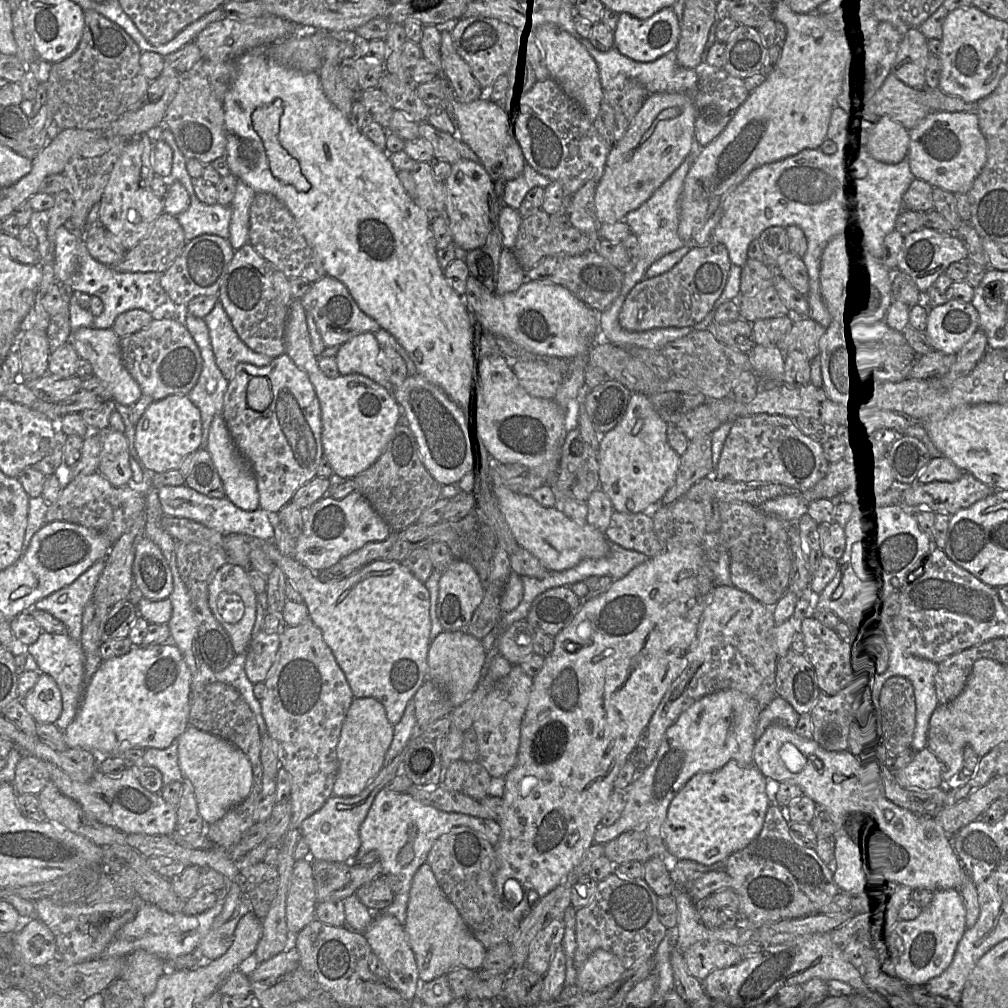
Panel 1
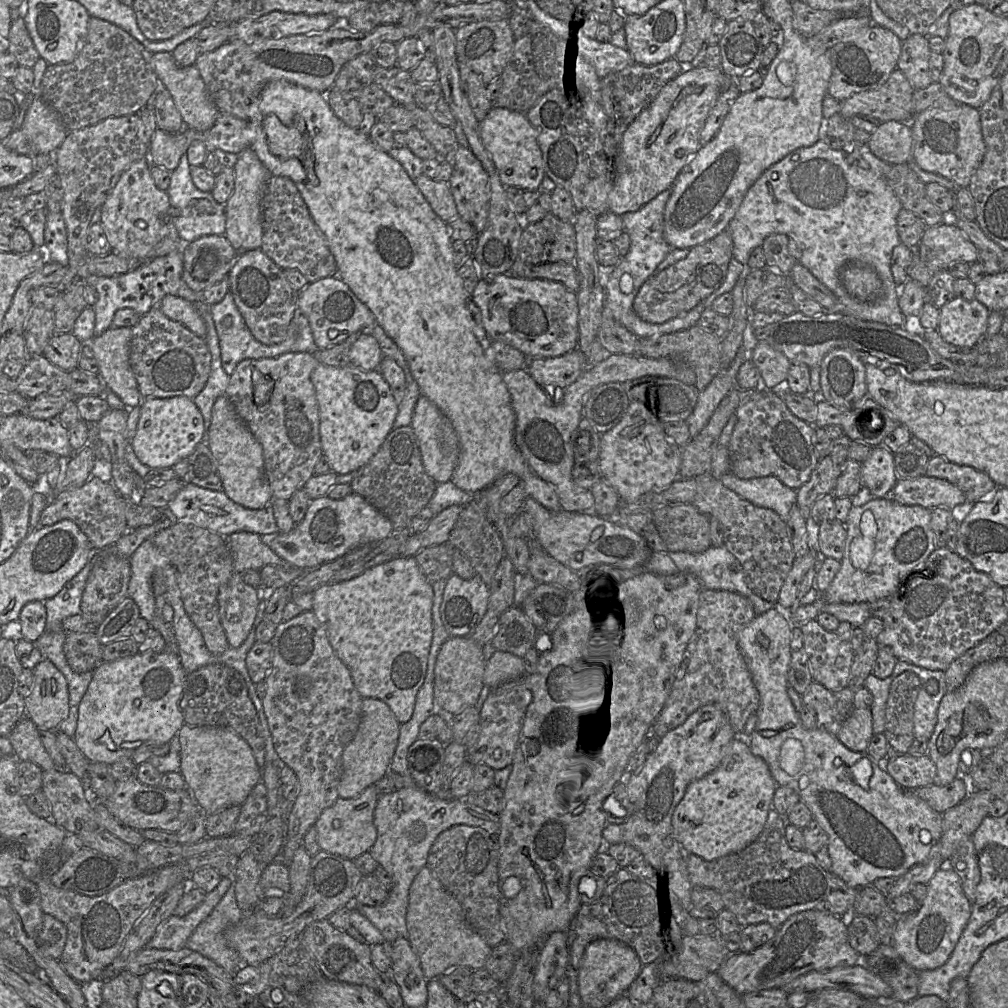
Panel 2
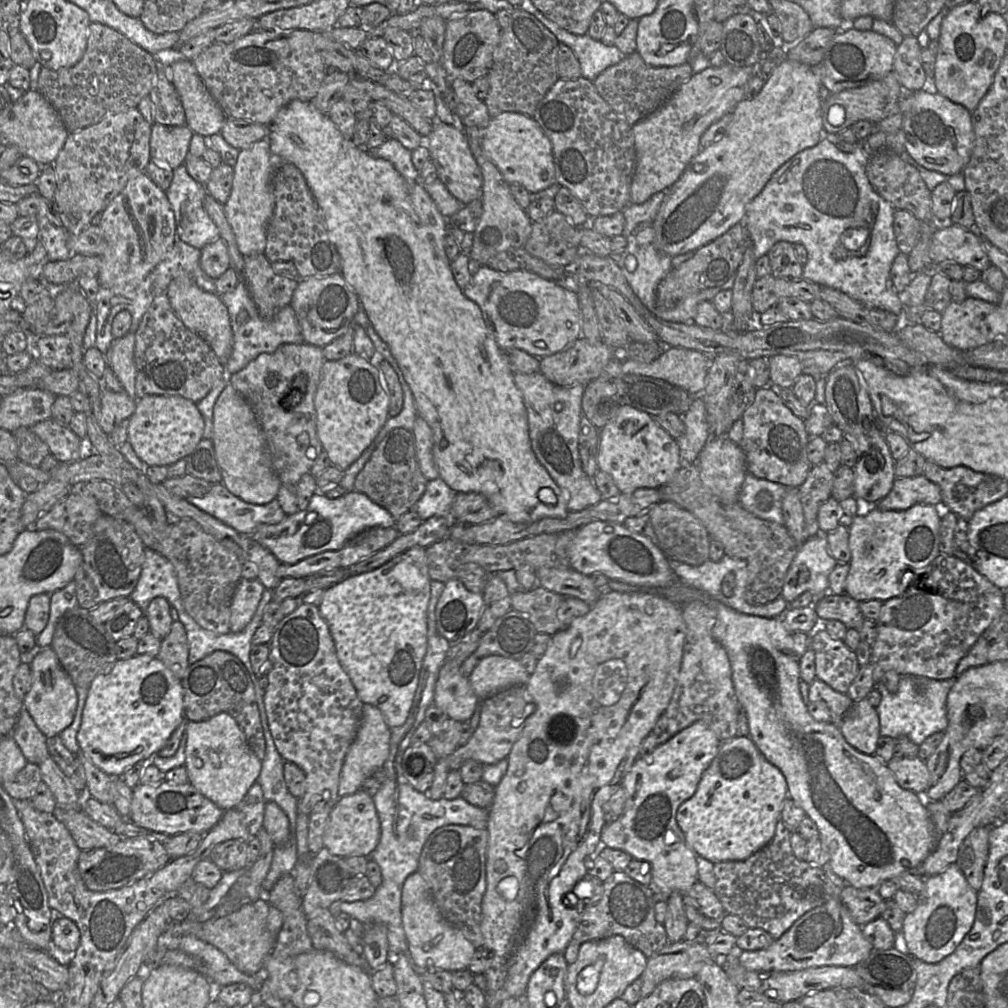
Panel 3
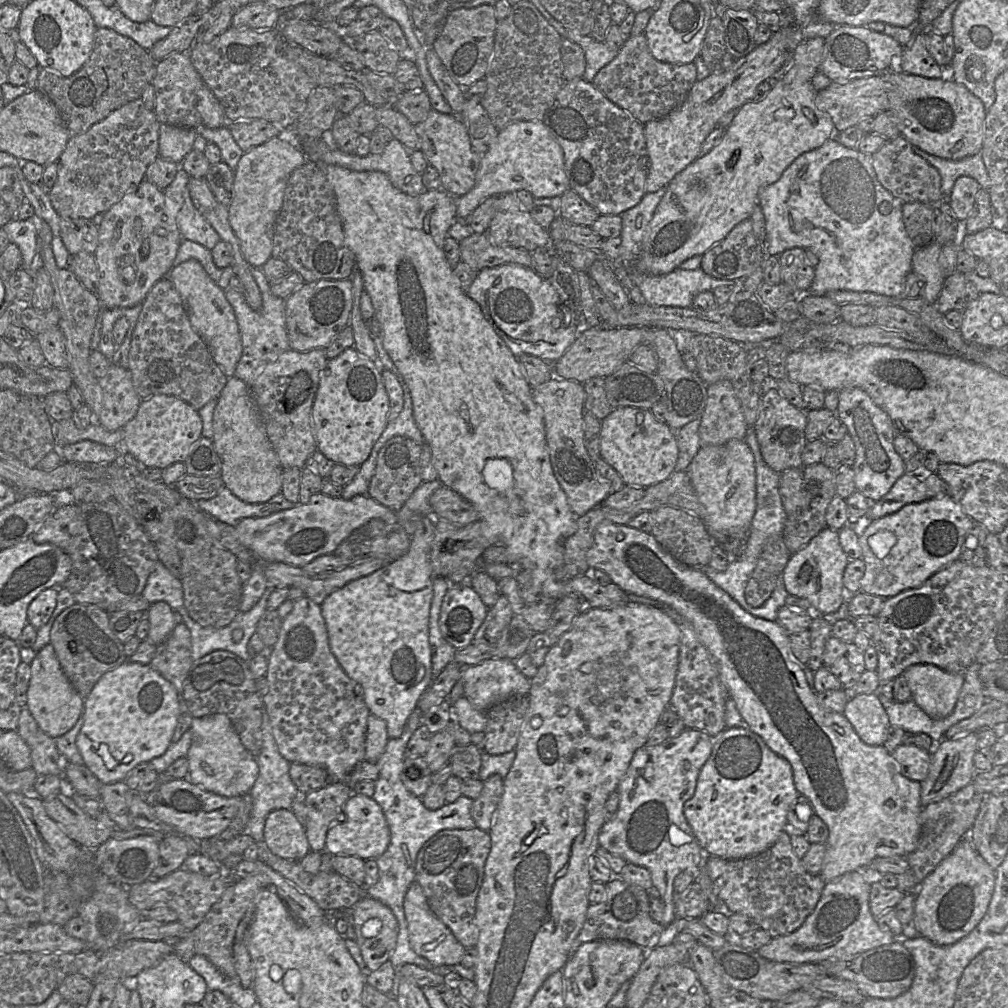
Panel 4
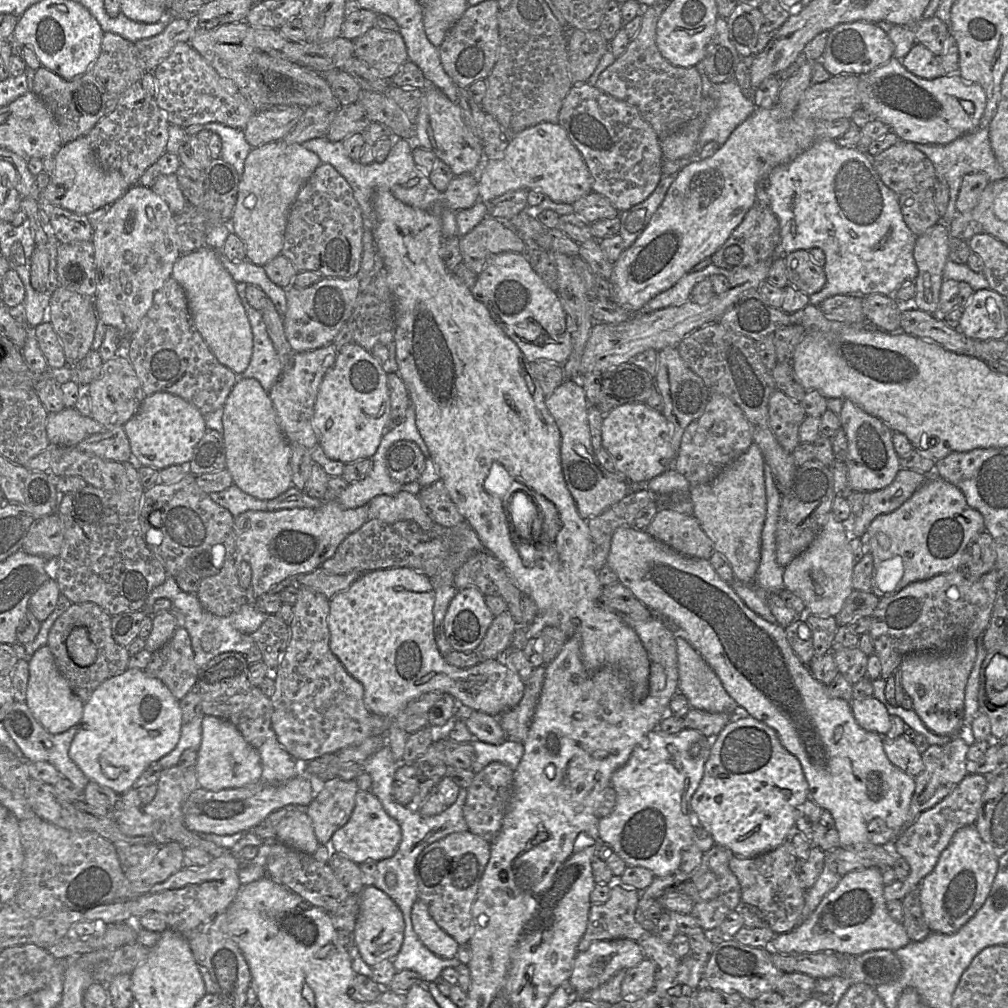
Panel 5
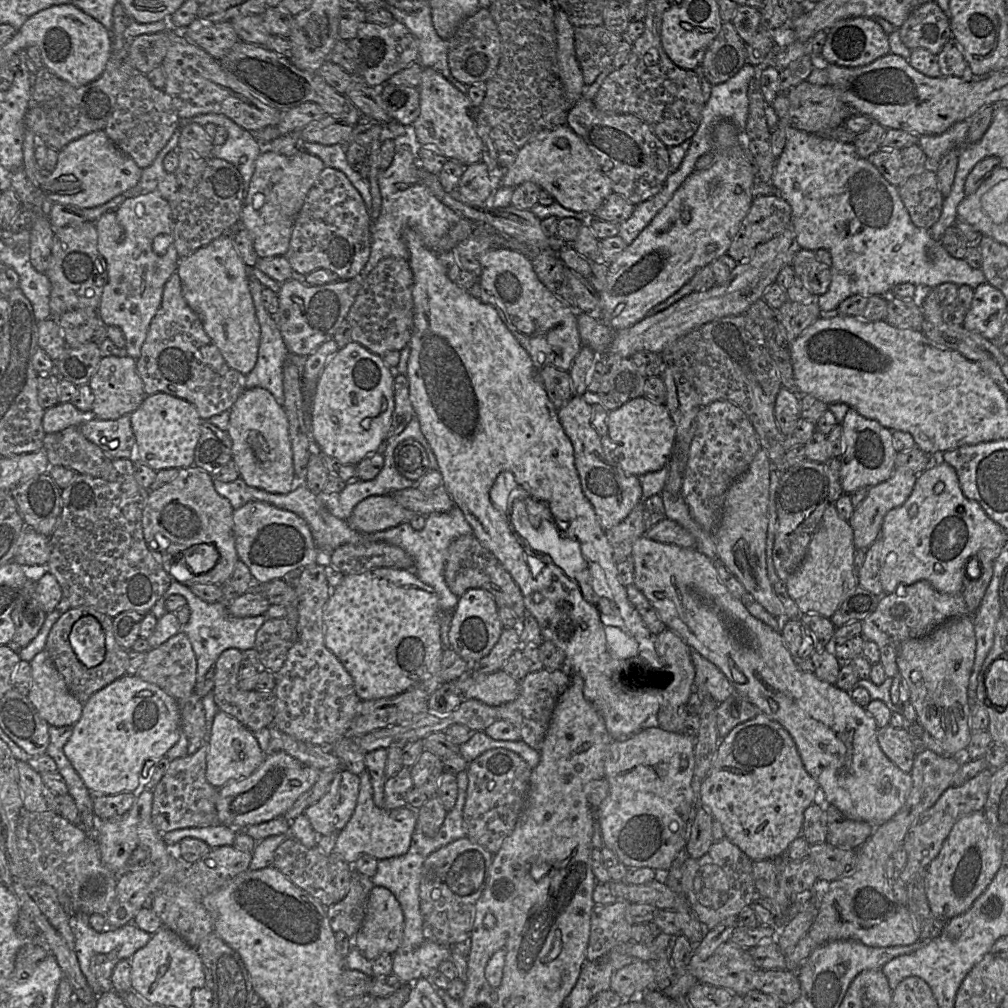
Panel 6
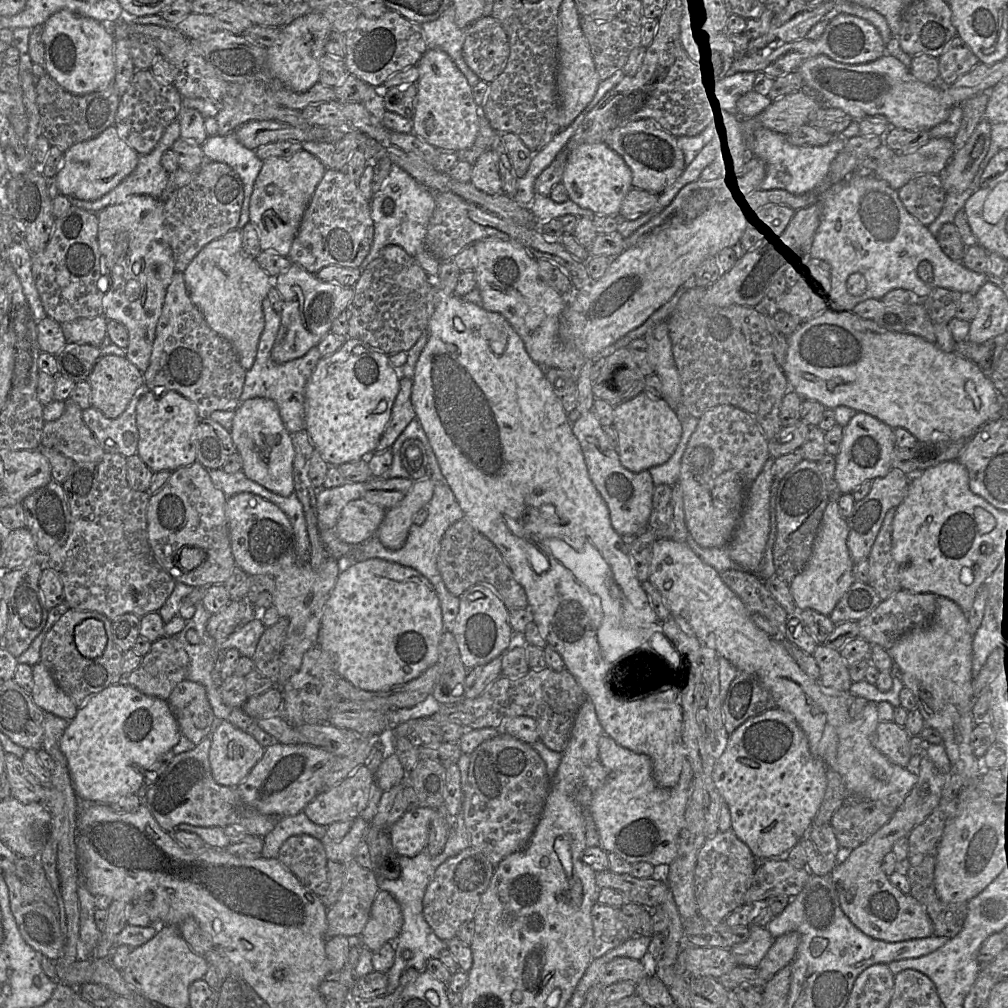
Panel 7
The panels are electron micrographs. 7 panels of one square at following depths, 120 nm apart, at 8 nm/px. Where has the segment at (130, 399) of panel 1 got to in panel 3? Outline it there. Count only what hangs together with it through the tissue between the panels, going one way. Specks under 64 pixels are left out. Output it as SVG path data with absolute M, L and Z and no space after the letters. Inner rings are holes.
M128 332L120 338L114 338L104 354L107 365L112 369L130 398L137 400L134 361L135 333Z

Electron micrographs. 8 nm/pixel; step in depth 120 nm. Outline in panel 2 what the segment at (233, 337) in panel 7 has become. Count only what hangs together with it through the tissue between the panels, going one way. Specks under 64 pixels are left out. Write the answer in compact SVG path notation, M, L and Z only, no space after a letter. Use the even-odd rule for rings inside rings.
M166 295L160 303L160 309L169 319L181 323L200 338L206 336L206 324L192 302Z

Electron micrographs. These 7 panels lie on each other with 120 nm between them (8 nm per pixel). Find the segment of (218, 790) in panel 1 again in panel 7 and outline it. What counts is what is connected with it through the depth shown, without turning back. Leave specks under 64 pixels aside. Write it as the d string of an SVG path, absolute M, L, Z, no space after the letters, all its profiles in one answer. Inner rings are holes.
M226 720L220 721L209 737L213 779L220 785L237 787L262 758L264 748L252 736Z

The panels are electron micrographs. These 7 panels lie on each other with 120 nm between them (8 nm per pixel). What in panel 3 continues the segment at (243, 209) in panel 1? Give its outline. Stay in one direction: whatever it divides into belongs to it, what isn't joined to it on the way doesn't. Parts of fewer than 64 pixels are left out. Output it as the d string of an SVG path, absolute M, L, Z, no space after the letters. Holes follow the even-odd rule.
M266 138L245 150L240 150L233 167L231 193L223 208L235 236L238 250L244 257L264 254L267 243L267 228L275 208L272 179L283 163L285 162L279 156L271 152L269 140Z

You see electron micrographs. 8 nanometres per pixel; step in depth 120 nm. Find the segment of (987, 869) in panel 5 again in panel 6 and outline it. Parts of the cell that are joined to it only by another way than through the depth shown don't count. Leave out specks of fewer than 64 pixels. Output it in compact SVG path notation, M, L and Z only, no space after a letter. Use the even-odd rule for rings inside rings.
M982 811L972 812L954 824L939 854L927 867L926 896L936 917L949 921L972 906L998 872L1006 841L993 831Z

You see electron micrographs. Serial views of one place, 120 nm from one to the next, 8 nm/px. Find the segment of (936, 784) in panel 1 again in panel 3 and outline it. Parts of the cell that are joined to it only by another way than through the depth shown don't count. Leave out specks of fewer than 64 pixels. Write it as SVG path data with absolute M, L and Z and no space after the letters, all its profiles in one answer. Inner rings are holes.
M918 755L915 757L893 756L887 762L887 766L898 784L904 789L924 794L930 786L930 772L926 760Z

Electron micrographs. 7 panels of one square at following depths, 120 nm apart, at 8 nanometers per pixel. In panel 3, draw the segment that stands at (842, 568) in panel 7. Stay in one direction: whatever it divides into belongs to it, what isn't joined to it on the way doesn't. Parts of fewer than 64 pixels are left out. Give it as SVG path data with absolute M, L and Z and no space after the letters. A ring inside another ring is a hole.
M816 534L798 548L784 578L781 596L787 603L809 591L814 598L828 593L829 574L837 564L830 555L826 534Z

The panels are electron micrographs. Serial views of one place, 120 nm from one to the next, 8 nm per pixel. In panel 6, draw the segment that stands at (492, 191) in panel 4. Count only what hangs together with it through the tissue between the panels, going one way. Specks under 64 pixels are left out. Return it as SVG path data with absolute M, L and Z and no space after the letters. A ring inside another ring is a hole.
M568 125L542 131L531 138L519 149L515 162L504 170L500 186L515 188L527 181L536 183L542 190L546 190L563 207L589 217L592 217L603 201L613 193L610 179L601 170L590 148Z

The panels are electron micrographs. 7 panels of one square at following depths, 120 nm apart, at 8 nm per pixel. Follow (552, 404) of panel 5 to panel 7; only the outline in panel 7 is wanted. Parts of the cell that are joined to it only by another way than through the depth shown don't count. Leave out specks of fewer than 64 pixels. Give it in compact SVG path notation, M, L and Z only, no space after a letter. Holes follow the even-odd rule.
M593 410L572 422L572 431L580 444L589 477L608 507L613 529L631 545L634 537L649 528L655 488L651 474L648 470L633 473L622 466L616 448L609 443Z

